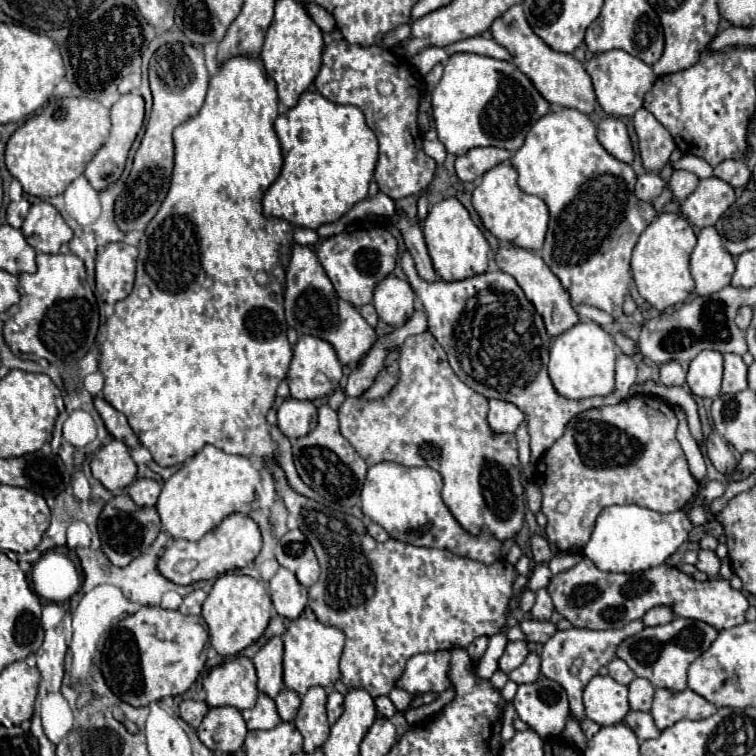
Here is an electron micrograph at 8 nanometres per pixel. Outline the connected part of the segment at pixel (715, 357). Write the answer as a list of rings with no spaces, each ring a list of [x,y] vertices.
[[[713,350],[699,352],[687,370],[687,386],[693,396],[717,398],[721,390],[723,356]]]

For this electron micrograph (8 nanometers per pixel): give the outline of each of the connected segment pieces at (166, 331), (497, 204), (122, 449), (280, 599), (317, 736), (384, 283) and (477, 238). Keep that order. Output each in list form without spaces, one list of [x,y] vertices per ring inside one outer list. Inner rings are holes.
[[[233,56],[219,64],[217,72],[209,80],[209,90],[205,96],[205,104],[199,110],[197,116],[189,118],[187,122],[179,124],[173,132],[175,140],[175,168],[173,168],[173,178],[171,178],[171,188],[167,192],[167,198],[163,200],[159,212],[155,218],[147,224],[145,234],[139,244],[139,258],[137,258],[137,278],[133,292],[115,304],[115,314],[107,318],[107,340],[101,346],[101,358],[99,358],[99,370],[105,376],[105,386],[103,386],[103,398],[123,412],[139,438],[139,442],[151,452],[153,460],[159,466],[175,466],[185,462],[189,456],[199,452],[205,444],[213,444],[219,450],[227,454],[257,454],[261,460],[273,458],[275,444],[269,436],[267,428],[267,412],[273,406],[275,392],[279,382],[287,376],[289,364],[291,364],[291,344],[287,342],[287,324],[285,324],[285,314],[283,314],[283,288],[285,288],[285,268],[289,264],[291,256],[291,232],[293,226],[285,220],[269,220],[263,216],[261,210],[261,198],[265,190],[275,182],[275,178],[281,172],[283,166],[283,154],[281,154],[281,144],[279,138],[273,130],[273,122],[279,116],[277,112],[277,88],[273,78],[267,74],[261,58],[251,58],[251,56]],[[257,270],[267,270],[271,276],[271,282],[267,286],[259,286],[255,282],[255,272]],[[141,288],[147,288],[149,294],[141,296]]]
[[[501,162],[483,174],[479,186],[473,190],[473,208],[477,210],[485,228],[501,242],[509,242],[533,252],[543,248],[549,222],[547,204],[539,196],[525,194],[517,186],[517,170],[509,162]]]
[[[121,440],[105,444],[91,460],[93,476],[109,490],[127,488],[137,478],[137,464],[129,456],[129,448]]]
[[[279,568],[269,580],[269,594],[277,614],[289,620],[295,620],[307,604],[307,588],[301,588],[293,572],[287,568]]]
[[[321,686],[309,688],[309,692],[301,700],[301,708],[295,718],[297,730],[303,734],[303,750],[315,752],[323,746],[323,742],[329,736],[329,724],[327,724],[327,692]]]
[[[389,274],[375,286],[373,306],[377,310],[377,316],[395,328],[397,324],[405,324],[405,316],[413,312],[415,292],[407,280]]]
[[[445,198],[429,208],[427,218],[423,220],[423,236],[441,280],[463,280],[487,270],[489,242],[457,198]]]

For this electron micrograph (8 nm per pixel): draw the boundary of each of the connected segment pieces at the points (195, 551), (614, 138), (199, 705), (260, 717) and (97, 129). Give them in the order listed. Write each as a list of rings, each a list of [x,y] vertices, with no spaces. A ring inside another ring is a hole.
[[[229,514],[217,528],[209,530],[201,540],[173,540],[171,546],[167,546],[165,554],[159,560],[159,572],[169,578],[175,584],[193,584],[197,580],[209,580],[217,578],[225,572],[239,570],[249,566],[257,554],[261,552],[261,532],[259,526],[249,518],[247,514]]]
[[[603,118],[599,124],[597,124],[597,138],[601,142],[601,146],[611,154],[615,156],[617,160],[621,162],[627,162],[631,164],[633,162],[633,148],[631,148],[631,140],[629,140],[629,134],[627,134],[627,126],[623,124],[623,120],[619,118]]]
[[[183,700],[183,702],[179,704],[179,714],[181,714],[181,718],[183,718],[189,726],[193,726],[193,728],[197,728],[197,726],[201,724],[201,720],[205,718],[207,712],[209,712],[209,706],[207,706],[205,702]]]
[[[263,692],[259,694],[257,704],[253,708],[243,710],[243,718],[245,718],[249,730],[269,730],[281,722],[273,698],[269,698]]]
[[[51,98],[49,104],[39,114],[31,116],[9,138],[7,148],[5,148],[7,170],[11,172],[13,178],[17,178],[21,182],[23,190],[31,196],[49,198],[49,196],[63,194],[65,188],[77,176],[83,174],[85,164],[89,164],[89,160],[95,156],[97,148],[101,148],[101,144],[105,144],[105,140],[109,136],[109,128],[111,128],[109,110],[103,104],[99,104],[97,100],[89,100],[89,98]]]

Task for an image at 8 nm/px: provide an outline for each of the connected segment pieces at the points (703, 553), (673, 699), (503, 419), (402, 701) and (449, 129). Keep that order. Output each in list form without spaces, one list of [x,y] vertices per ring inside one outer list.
[[[699,550],[699,560],[695,566],[709,574],[709,578],[719,578],[719,558],[713,550]]]
[[[659,688],[655,692],[651,716],[659,730],[665,730],[673,726],[681,718],[689,720],[703,720],[717,712],[717,706],[707,702],[703,696],[695,694],[693,690],[685,688],[683,692],[671,692],[665,688]]]
[[[489,400],[489,426],[495,432],[515,432],[523,420],[523,412],[505,400]]]
[[[395,687],[392,693],[389,694],[389,698],[392,700],[397,711],[405,711],[409,708],[412,696],[405,690]]]
[[[469,52],[449,56],[443,76],[431,92],[431,108],[439,140],[455,156],[477,146],[497,146],[515,152],[523,146],[529,128],[551,112],[549,102],[517,66]]]

